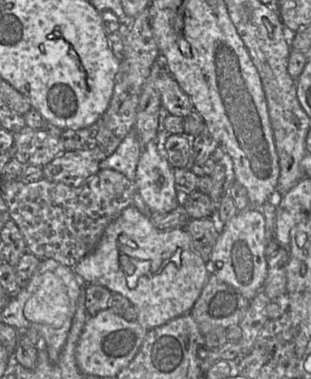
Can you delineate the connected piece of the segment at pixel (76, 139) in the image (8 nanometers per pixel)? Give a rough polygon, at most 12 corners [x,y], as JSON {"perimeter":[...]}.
{"perimeter":[[120,58],[113,93],[92,125],[63,130],[66,151],[100,162],[134,127],[140,95]]}

